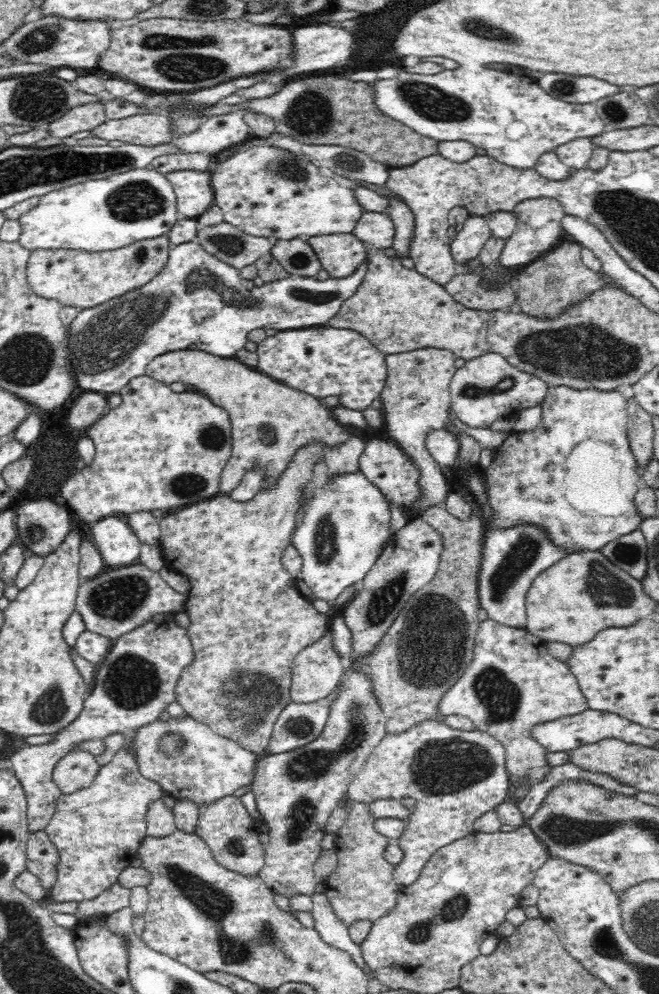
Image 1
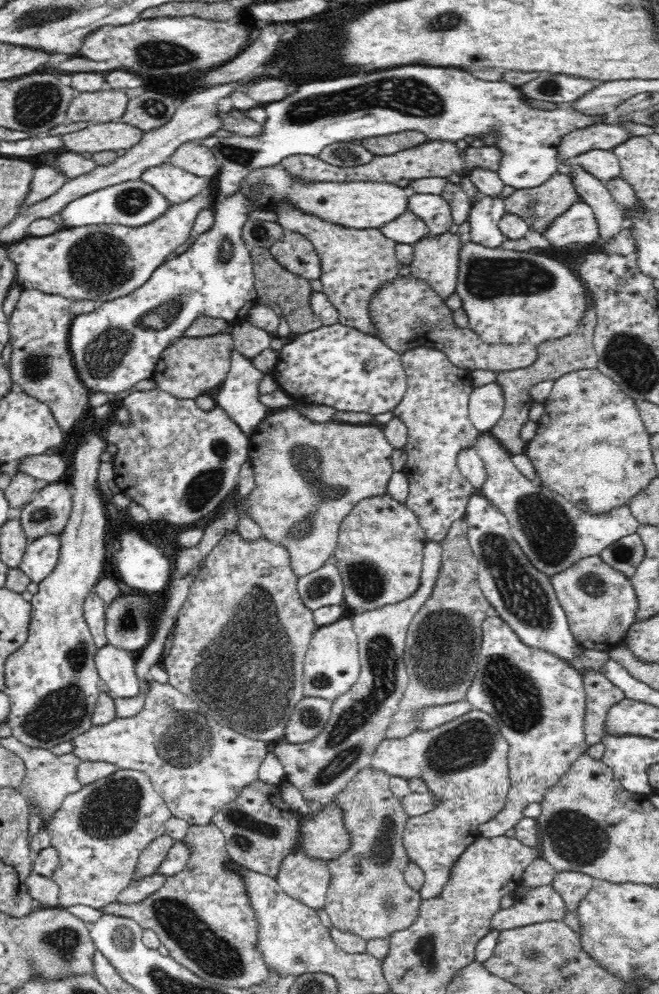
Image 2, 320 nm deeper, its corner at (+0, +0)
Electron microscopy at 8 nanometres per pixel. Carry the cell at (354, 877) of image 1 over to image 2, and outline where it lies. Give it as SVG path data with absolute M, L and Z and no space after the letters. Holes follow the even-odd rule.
M370 766L366 772L359 772L350 785L338 793L335 802L343 810L343 824L351 834L351 847L335 861L330 861L331 879L326 895L324 910L334 927L358 935L368 942L372 939L388 939L391 934L404 930L418 918L424 898L406 882L404 868L409 863L403 843L403 834L410 816L403 809L401 799L390 789L390 775L378 772Z

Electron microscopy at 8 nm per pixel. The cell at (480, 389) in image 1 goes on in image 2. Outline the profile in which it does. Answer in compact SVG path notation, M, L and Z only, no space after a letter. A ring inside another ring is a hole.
M498 382L473 387L469 396L469 419L482 434L491 431L496 422L502 418L504 410L504 393Z

